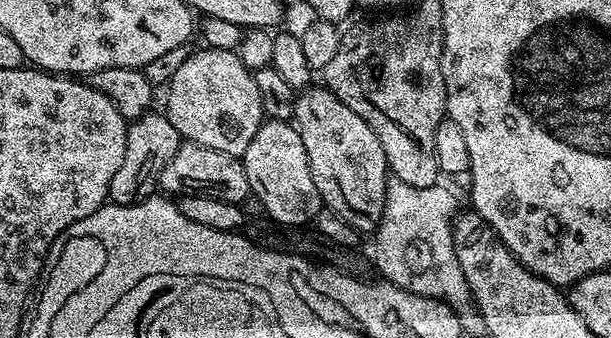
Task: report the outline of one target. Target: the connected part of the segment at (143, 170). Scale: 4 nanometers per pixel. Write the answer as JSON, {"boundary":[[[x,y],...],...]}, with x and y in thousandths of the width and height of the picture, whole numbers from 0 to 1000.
{"boundary":[[[241,334],[231,355],[208,376],[203,473],[178,550],[177,586],[182,601],[219,607],[244,589],[257,559],[260,515],[298,423],[293,391],[278,355],[270,340],[255,334]]]}

